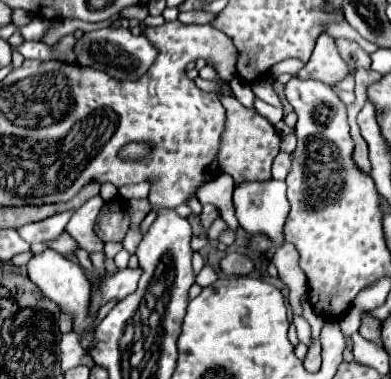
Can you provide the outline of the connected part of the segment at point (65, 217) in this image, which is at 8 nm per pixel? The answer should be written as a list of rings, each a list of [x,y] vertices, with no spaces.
[[[64,211],[64,213],[56,213],[48,219],[42,219],[38,223],[30,223],[30,225],[24,225],[18,229],[20,237],[24,237],[28,243],[42,243],[42,241],[48,241],[52,237],[58,237],[58,233],[64,231],[66,223],[70,221],[74,211]]]

